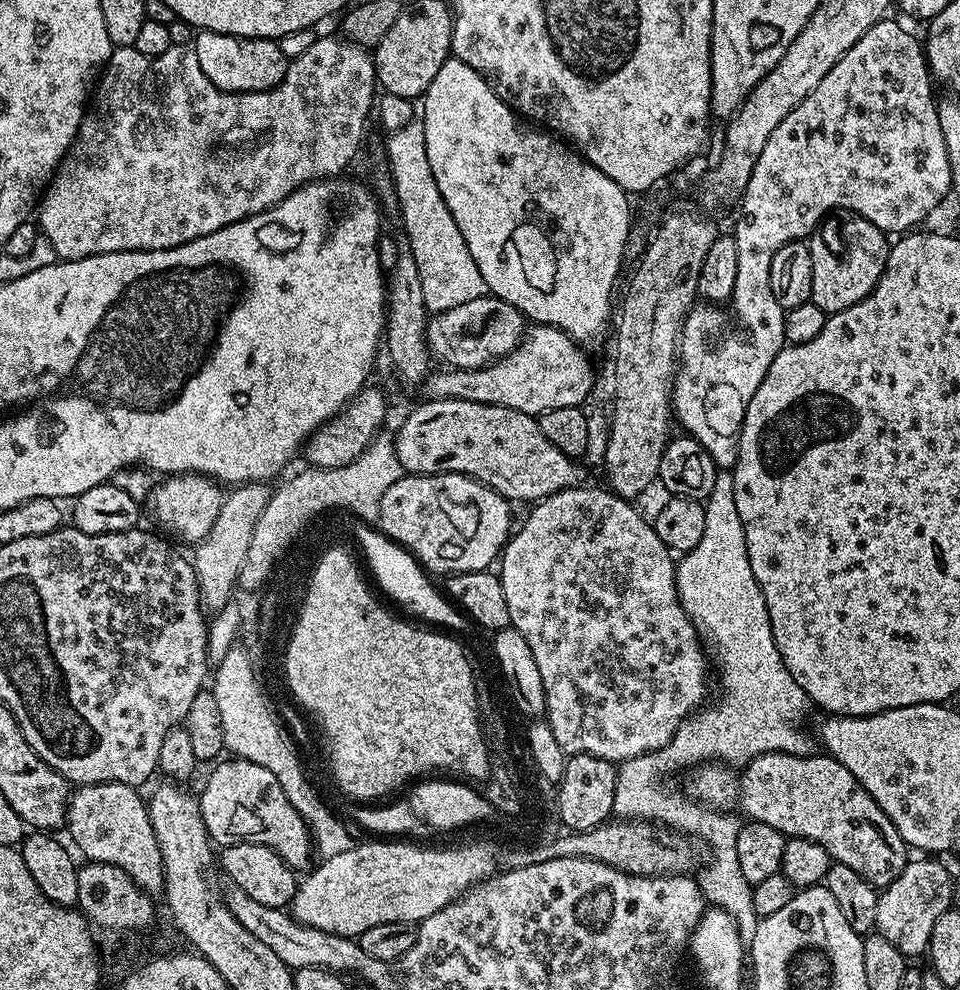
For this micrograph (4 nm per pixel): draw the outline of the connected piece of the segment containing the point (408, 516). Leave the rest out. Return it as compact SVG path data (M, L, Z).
M453 472L435 476L404 474L378 505L378 528L423 565L429 573L482 572L491 569L513 531L509 501L475 480Z

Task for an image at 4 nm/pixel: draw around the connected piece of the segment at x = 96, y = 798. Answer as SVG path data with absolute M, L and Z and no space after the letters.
M86 784L77 787L71 793L68 801L68 818L66 821L66 832L72 835L76 843L75 851L88 862L102 862L118 866L118 870L126 870L130 878L143 892L149 894L160 894L164 890L164 859L162 850L158 846L158 838L154 834L154 826L150 822L150 814L145 797L139 796L137 789L130 784Z

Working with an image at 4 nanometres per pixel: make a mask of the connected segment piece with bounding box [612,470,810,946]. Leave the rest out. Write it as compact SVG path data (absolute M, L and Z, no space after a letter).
M724 470L717 475L714 498L707 501L704 513L706 530L702 534L702 542L698 542L694 550L683 553L676 564L676 593L680 596L682 610L686 610L690 622L696 628L696 633L710 649L711 659L712 656L716 659L716 672L720 675L720 697L712 705L709 703L685 718L678 726L674 738L666 742L666 746L636 756L632 760L623 761L619 765L612 811L617 817L655 822L657 825L695 838L701 845L704 843L712 851L712 857L704 868L704 877L699 877L698 880L701 890L704 891L704 899L711 907L721 908L723 912L730 914L730 918L736 923L741 943L748 946L754 938L758 917L752 902L754 885L746 882L742 874L742 866L738 863L738 830L741 821L735 820L727 811L697 804L683 791L672 792L672 784L668 779L683 768L692 770L705 762L743 766L754 758L771 752L785 752L791 756L801 755L800 711L806 706L809 707L810 701L802 686L794 682L790 670L786 670L786 662L782 662L782 654L778 654L778 646L774 642L774 630L770 626L770 614L766 610L766 598L754 578L754 570L750 570L746 534L742 526L742 518L738 518L738 506L734 506L731 471Z

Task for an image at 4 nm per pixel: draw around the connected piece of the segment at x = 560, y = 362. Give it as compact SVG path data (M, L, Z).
M533 323L523 340L509 356L495 360L484 368L458 368L429 371L423 377L424 396L430 400L465 400L502 406L539 417L546 410L562 406L581 407L592 392L592 364L587 351L553 324Z

